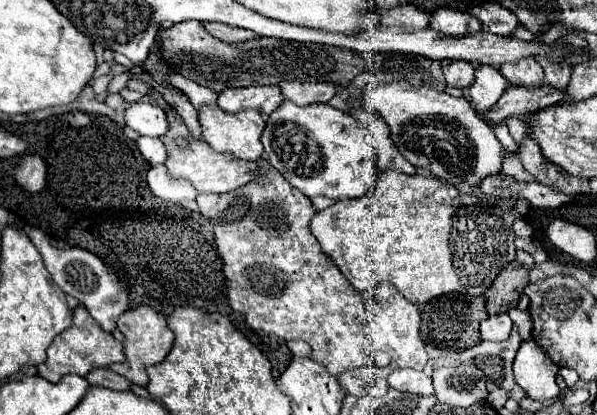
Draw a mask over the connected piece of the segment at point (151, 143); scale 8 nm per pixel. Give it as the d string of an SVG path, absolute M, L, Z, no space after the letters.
M139 136L137 146L139 146L139 152L145 156L145 160L149 164L163 164L165 158L167 158L163 142L155 136Z

